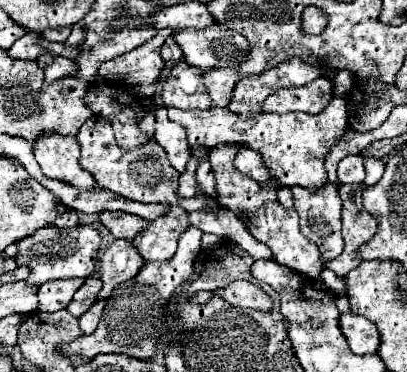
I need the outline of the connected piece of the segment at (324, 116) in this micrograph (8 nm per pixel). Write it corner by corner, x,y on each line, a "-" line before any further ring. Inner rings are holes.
332,97
330,103
318,115
308,113
260,113
258,119
242,119
228,109
208,107
208,109
176,109
168,107
168,119
182,125
188,135
188,145
206,145
216,147
220,143
242,143
252,147
264,155
264,163
270,169
270,175
276,177
282,185
300,185
318,189
326,183
324,171
324,155
328,147
340,139
340,131
344,131
348,123
348,107
344,97

